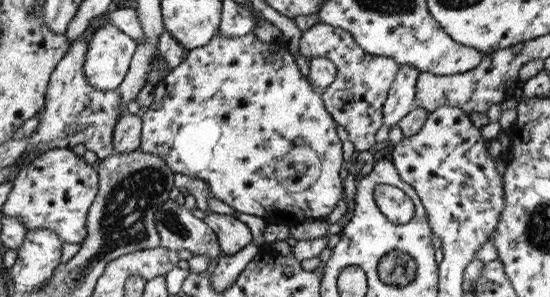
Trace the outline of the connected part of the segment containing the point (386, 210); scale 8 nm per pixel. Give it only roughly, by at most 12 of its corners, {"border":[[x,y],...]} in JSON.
{"border":[[380,184],[373,199],[382,219],[405,225],[415,203],[399,187]]}

